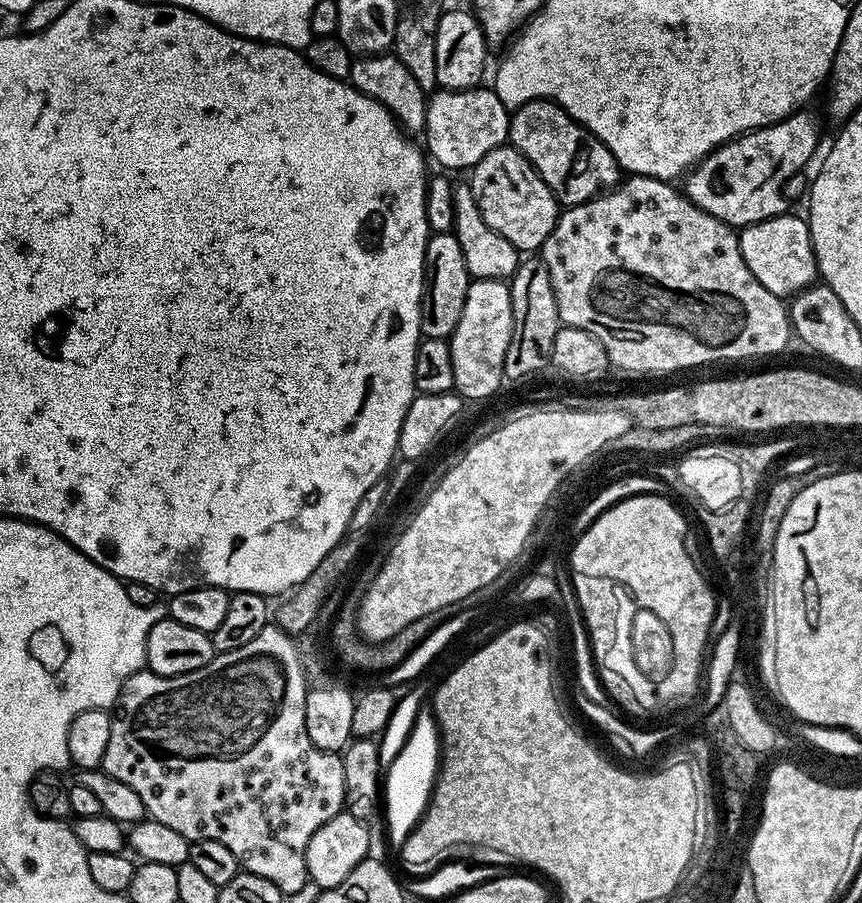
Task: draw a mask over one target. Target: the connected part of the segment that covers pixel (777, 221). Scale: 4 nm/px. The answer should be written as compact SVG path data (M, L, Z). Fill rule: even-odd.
M788 215L772 216L769 220L749 224L738 232L742 258L746 258L750 274L754 274L754 278L758 278L758 282L762 282L762 286L766 286L770 294L781 298L791 298L812 287L818 280L816 255L812 249L808 221L803 215Z

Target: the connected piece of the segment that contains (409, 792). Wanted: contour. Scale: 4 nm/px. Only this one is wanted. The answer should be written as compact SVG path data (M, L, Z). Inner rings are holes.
M424 706L416 712L416 721L400 748L400 753L392 760L392 765L387 765L386 779L382 784L382 808L388 811L388 832L386 840L389 845L399 846L406 842L406 838L412 832L413 826L420 821L420 815L428 804L428 798L432 794L432 786L436 782L436 769L440 766L440 729L436 727L436 718L432 714L431 707Z

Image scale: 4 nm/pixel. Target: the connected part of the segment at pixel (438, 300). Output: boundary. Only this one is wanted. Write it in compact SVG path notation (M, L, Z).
M452 232L429 235L426 254L426 287L420 313L420 330L427 339L448 340L462 318L462 308L466 306L466 290L470 283L466 258L462 258L462 246Z

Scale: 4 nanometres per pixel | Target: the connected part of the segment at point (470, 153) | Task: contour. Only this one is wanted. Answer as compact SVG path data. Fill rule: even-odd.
M477 86L470 90L446 90L440 88L433 91L428 96L426 106L426 126L422 133L423 143L426 145L426 152L432 156L444 168L464 168L472 169L475 164L482 162L490 150L501 147L508 140L508 121L510 119L510 109L498 98L495 87Z

